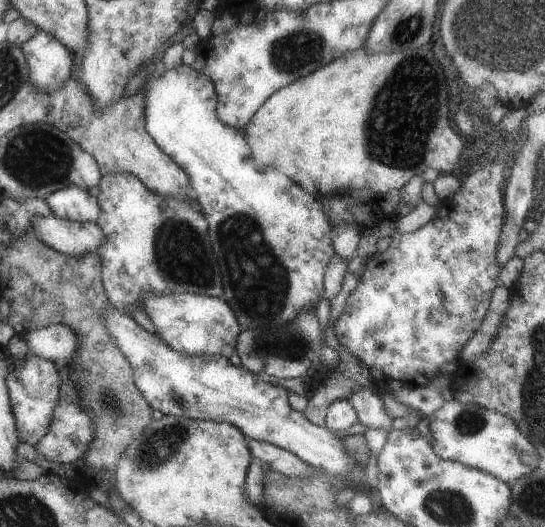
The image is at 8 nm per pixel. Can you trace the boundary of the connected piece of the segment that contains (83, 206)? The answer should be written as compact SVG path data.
M75 185L62 186L43 199L50 212L60 219L93 223L99 214L97 199Z

